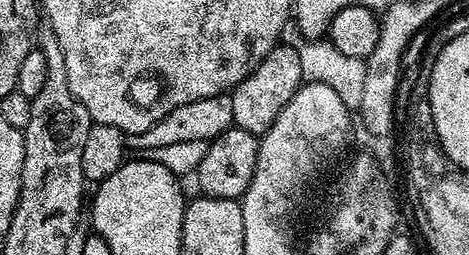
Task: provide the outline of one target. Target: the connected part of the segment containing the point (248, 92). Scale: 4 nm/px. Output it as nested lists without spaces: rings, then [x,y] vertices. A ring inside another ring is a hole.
[[[278,43],[277,47],[269,51],[267,58],[263,58],[263,62],[259,62],[259,66],[255,66],[255,70],[247,74],[247,78],[243,78],[243,82],[232,88],[230,100],[233,124],[258,138],[264,136],[267,130],[271,130],[275,118],[279,118],[283,106],[291,102],[291,98],[301,87],[302,74],[303,66],[299,66],[296,47]]]

